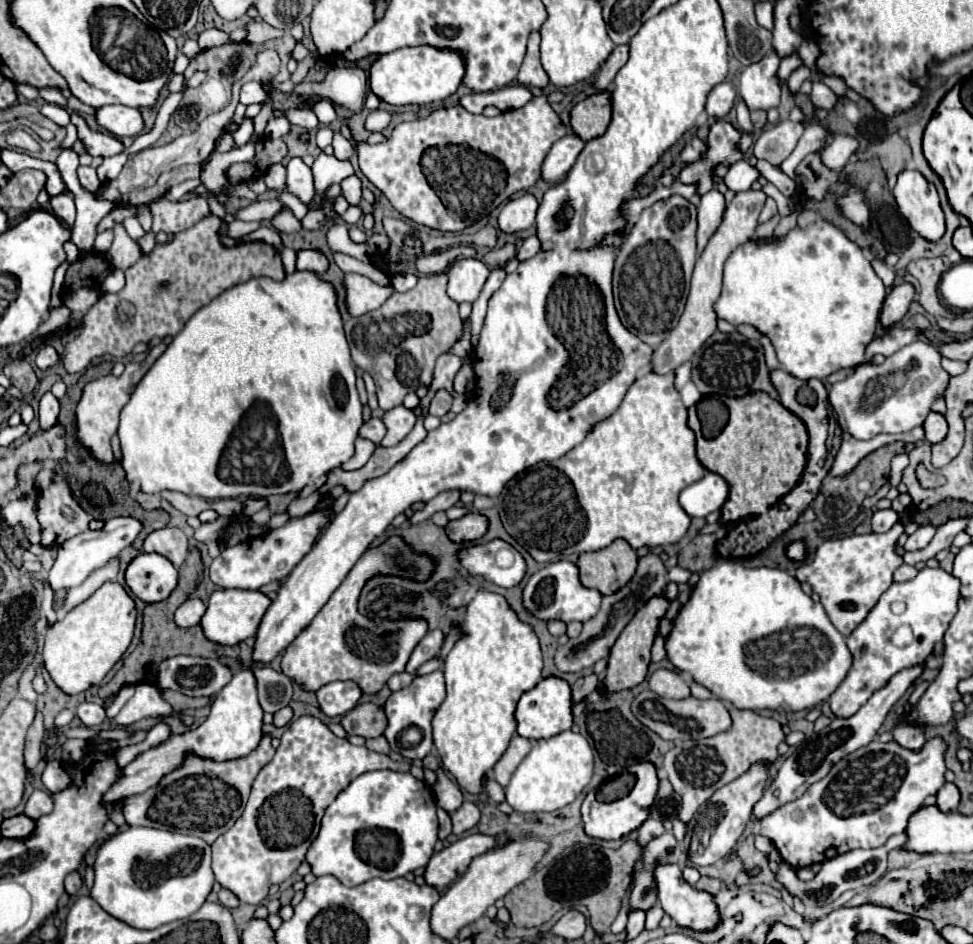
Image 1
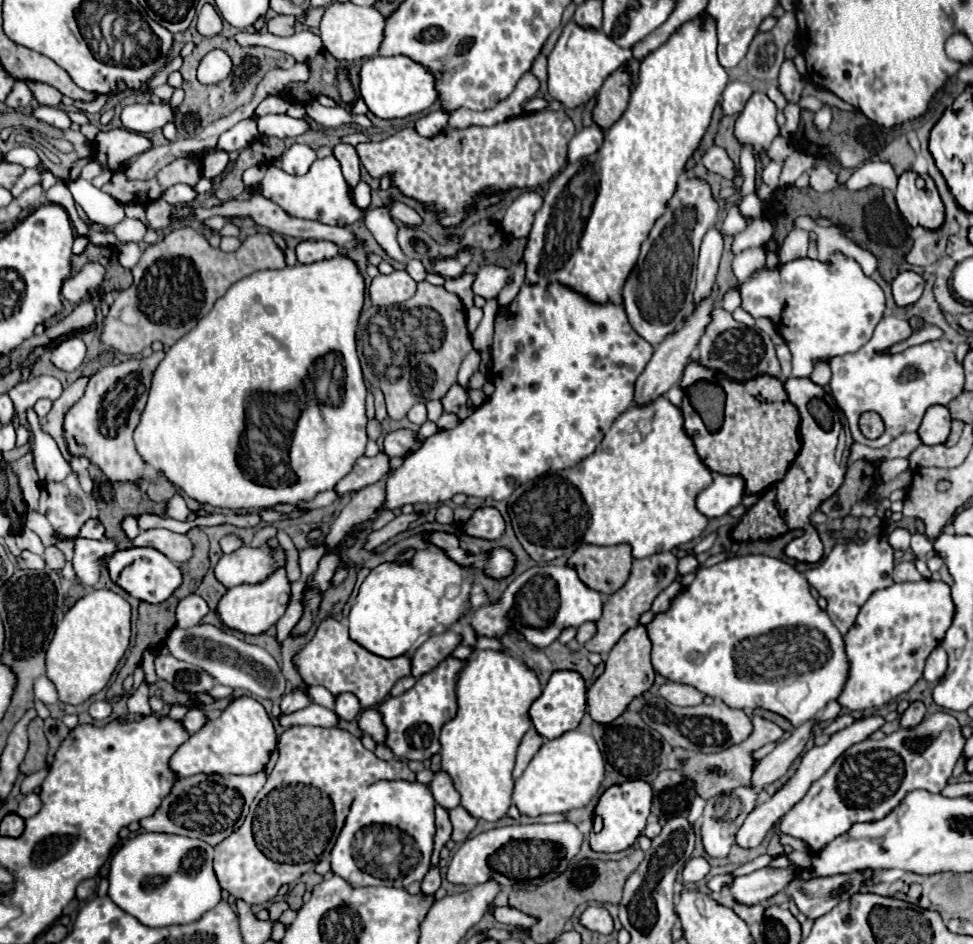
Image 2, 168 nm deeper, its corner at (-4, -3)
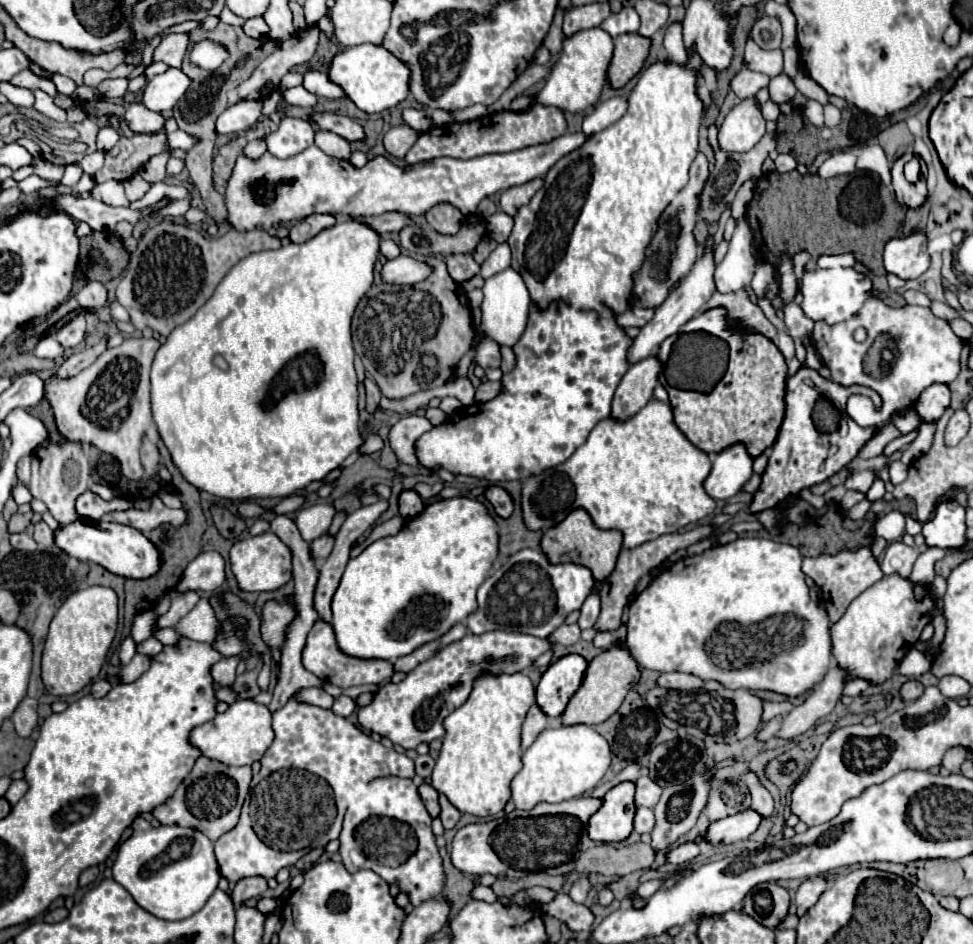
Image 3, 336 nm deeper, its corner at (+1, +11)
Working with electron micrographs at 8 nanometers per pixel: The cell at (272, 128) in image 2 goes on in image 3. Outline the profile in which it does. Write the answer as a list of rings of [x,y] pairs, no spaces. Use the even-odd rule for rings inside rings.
[[[241,101],[237,105],[231,105],[225,109],[225,113],[217,119],[215,131],[219,135],[231,135],[231,133],[241,133],[247,131],[257,123],[257,119],[263,113],[263,103],[261,101]]]

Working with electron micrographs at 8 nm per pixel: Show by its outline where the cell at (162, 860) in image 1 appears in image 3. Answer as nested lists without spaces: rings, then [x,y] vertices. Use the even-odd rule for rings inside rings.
[[[159,825],[159,827],[151,827],[149,831],[135,831],[129,839],[119,843],[111,871],[113,871],[113,879],[119,885],[123,885],[147,913],[169,921],[185,919],[197,913],[211,897],[211,893],[217,889],[221,877],[213,855],[213,843],[201,831],[179,825]]]

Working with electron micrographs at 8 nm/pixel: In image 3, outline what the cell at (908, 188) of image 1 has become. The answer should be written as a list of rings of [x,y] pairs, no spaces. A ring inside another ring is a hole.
[[[903,155],[893,163],[891,175],[893,175],[893,189],[897,201],[909,209],[917,209],[923,205],[925,197],[927,197],[927,185],[925,179],[921,177],[917,183],[909,183],[903,175],[903,165],[911,159],[911,155]]]

